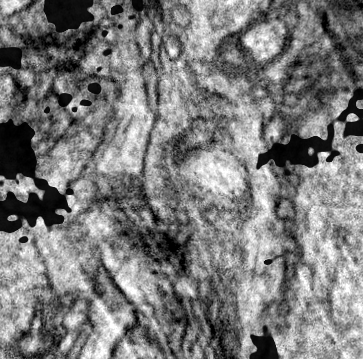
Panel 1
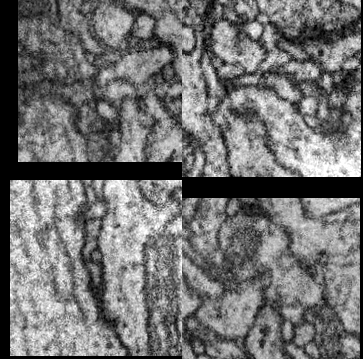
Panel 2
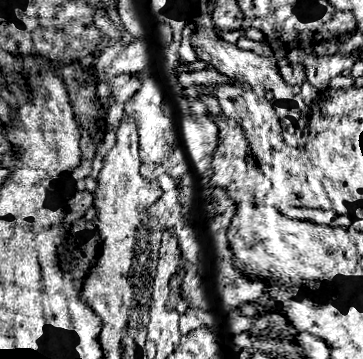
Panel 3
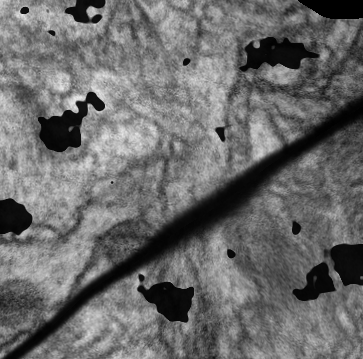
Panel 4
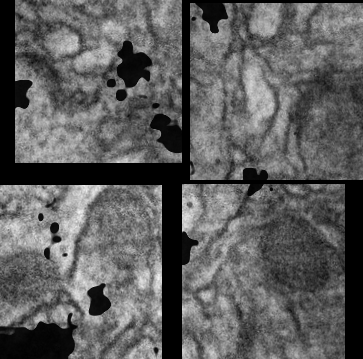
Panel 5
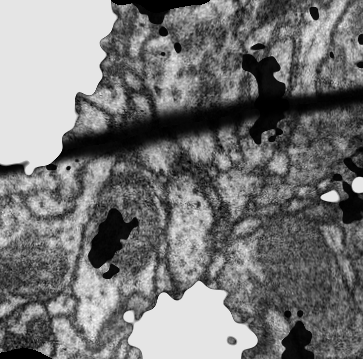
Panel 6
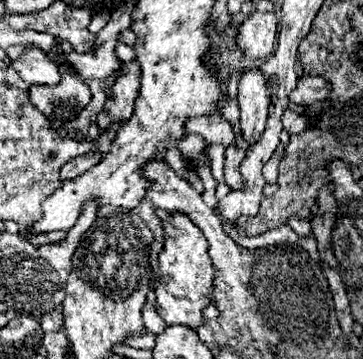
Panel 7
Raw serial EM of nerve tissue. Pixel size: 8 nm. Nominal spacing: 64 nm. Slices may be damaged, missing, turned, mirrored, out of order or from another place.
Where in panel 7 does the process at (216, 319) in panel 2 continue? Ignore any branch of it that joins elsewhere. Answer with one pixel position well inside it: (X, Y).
(178, 342)

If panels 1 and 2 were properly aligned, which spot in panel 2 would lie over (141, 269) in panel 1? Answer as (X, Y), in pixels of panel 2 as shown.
(234, 292)

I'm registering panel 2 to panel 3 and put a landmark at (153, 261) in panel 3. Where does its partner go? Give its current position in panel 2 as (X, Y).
(169, 279)

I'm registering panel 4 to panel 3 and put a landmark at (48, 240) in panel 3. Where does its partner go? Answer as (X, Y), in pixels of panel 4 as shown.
(295, 255)

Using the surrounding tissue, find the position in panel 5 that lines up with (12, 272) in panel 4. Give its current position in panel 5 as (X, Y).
(16, 245)

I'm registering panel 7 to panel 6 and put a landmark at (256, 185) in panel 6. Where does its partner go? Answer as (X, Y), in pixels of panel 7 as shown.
(250, 210)

